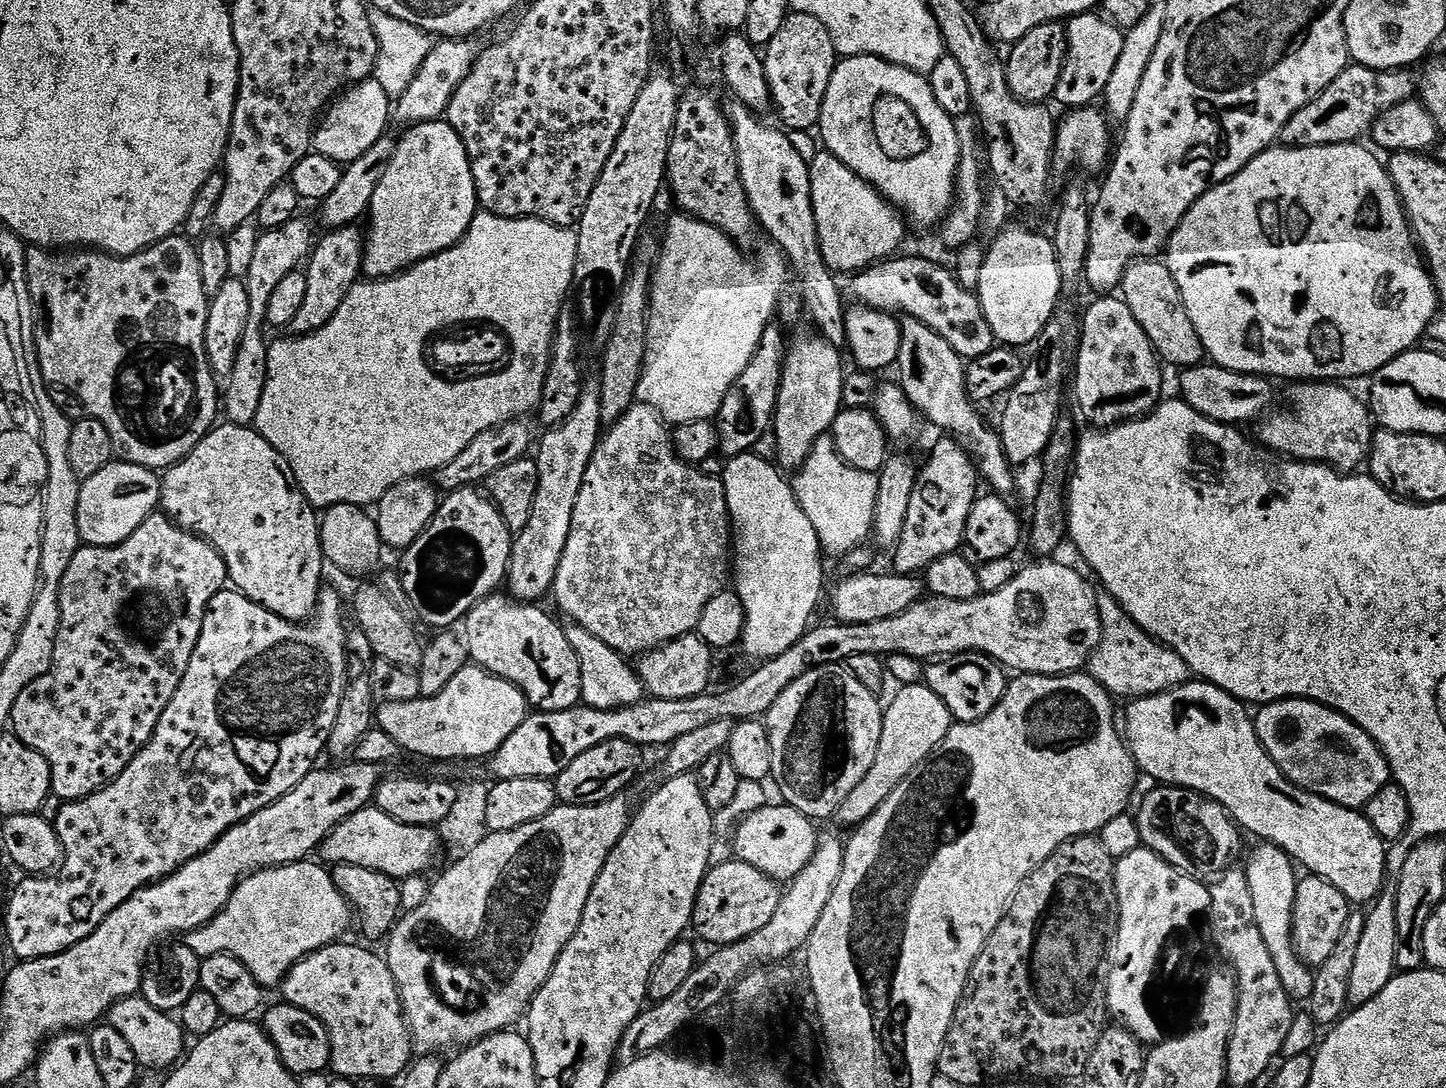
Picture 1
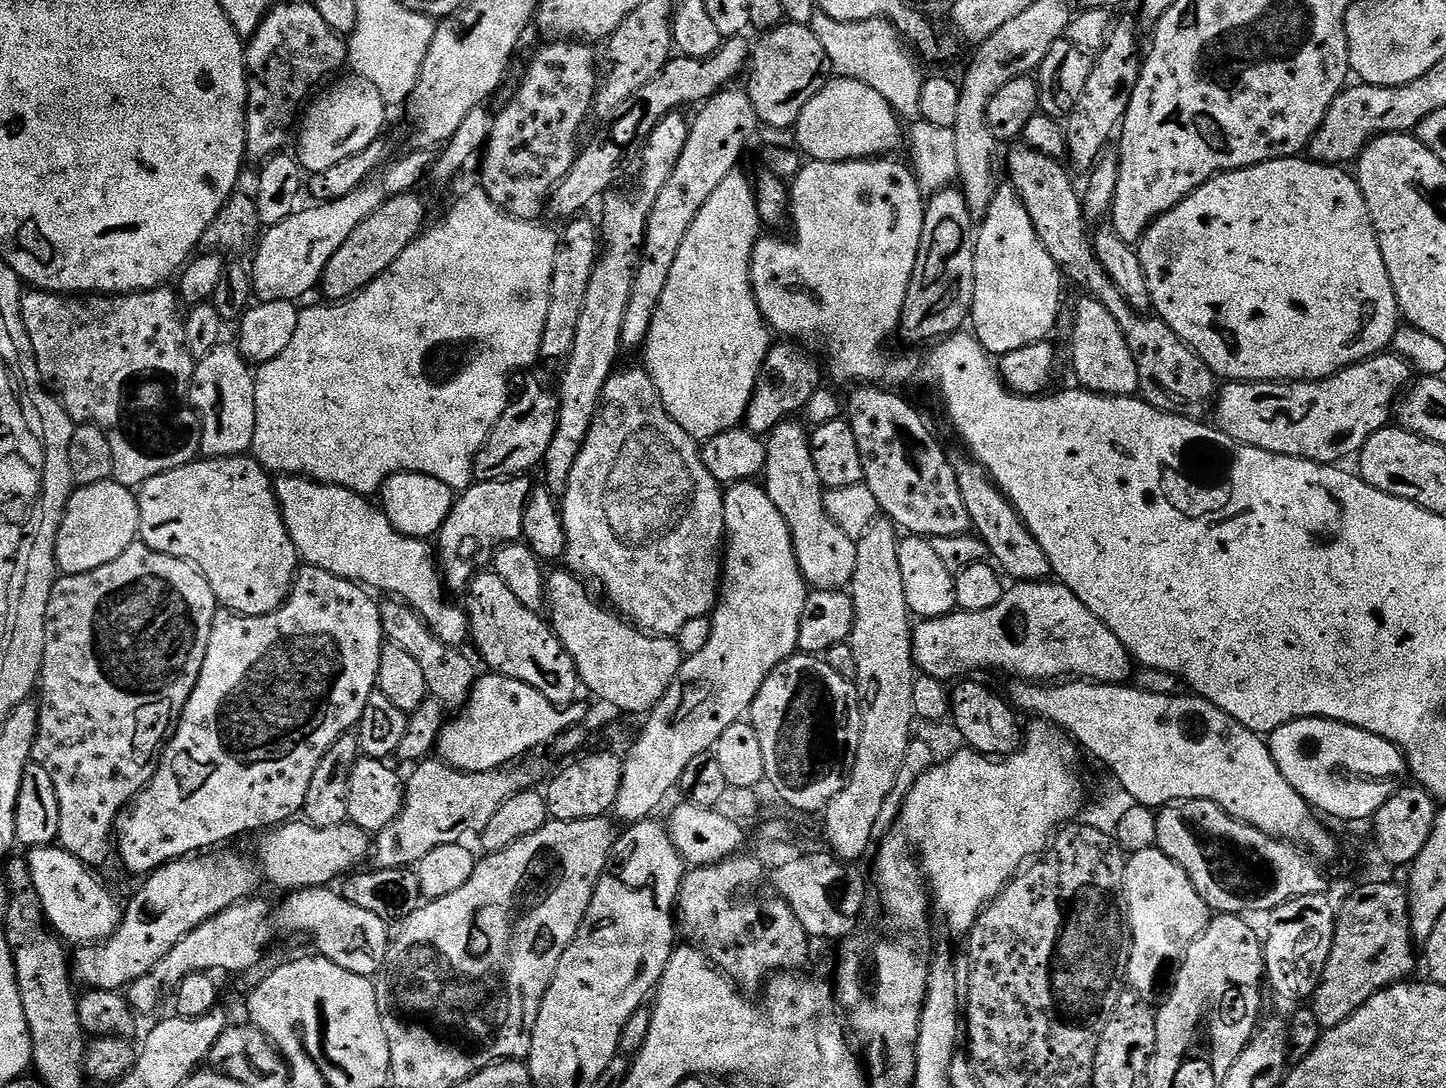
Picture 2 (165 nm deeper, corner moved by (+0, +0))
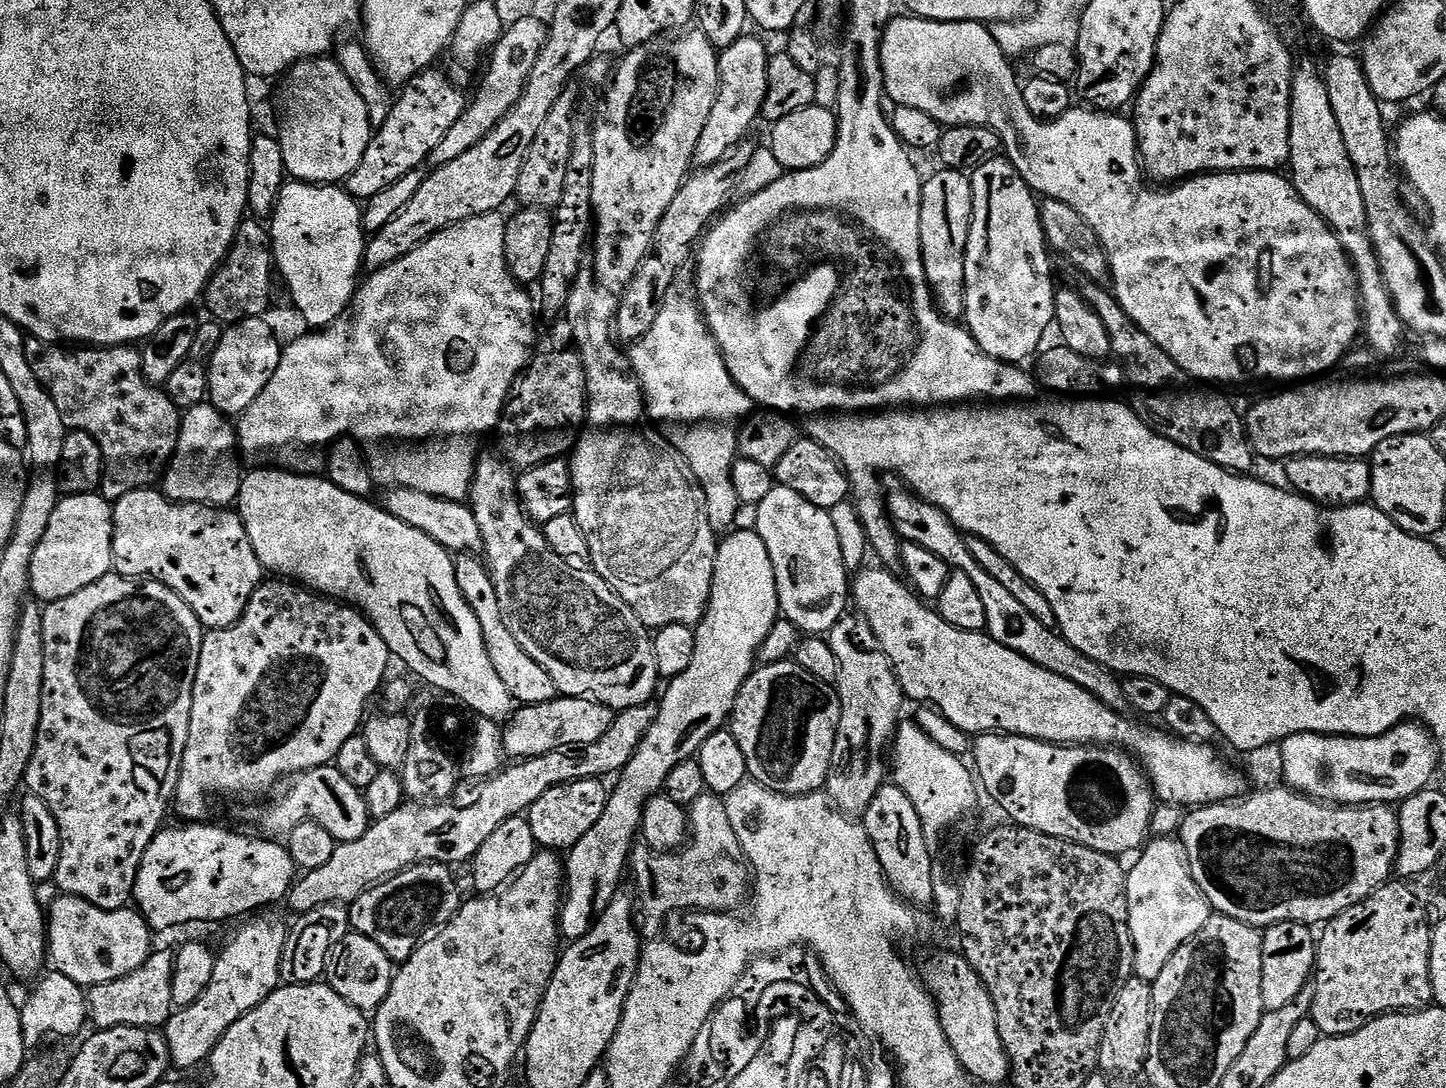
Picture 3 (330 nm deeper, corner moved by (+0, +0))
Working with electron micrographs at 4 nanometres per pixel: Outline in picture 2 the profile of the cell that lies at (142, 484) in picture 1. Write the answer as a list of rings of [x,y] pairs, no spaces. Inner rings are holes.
[[[109,478],[97,484],[77,487],[64,507],[55,543],[55,566],[63,575],[73,576],[114,562],[134,543],[136,527],[136,497],[133,489]]]

